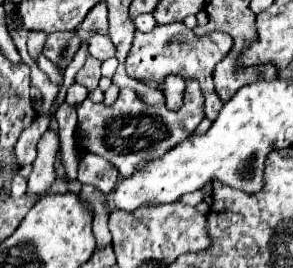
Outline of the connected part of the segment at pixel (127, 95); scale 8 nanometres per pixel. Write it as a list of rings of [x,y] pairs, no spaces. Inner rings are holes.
[[[186,81],[186,95],[180,111],[170,111],[166,107],[146,107],[142,101],[138,101],[132,89],[120,89],[120,95],[110,109],[106,109],[102,103],[92,103],[90,99],[84,99],[80,105],[76,105],[78,129],[80,135],[86,139],[80,145],[82,149],[104,157],[122,175],[130,177],[136,171],[144,169],[150,161],[162,157],[168,149],[184,141],[188,133],[198,127],[198,123],[204,119],[202,103],[204,99],[196,81]]]

